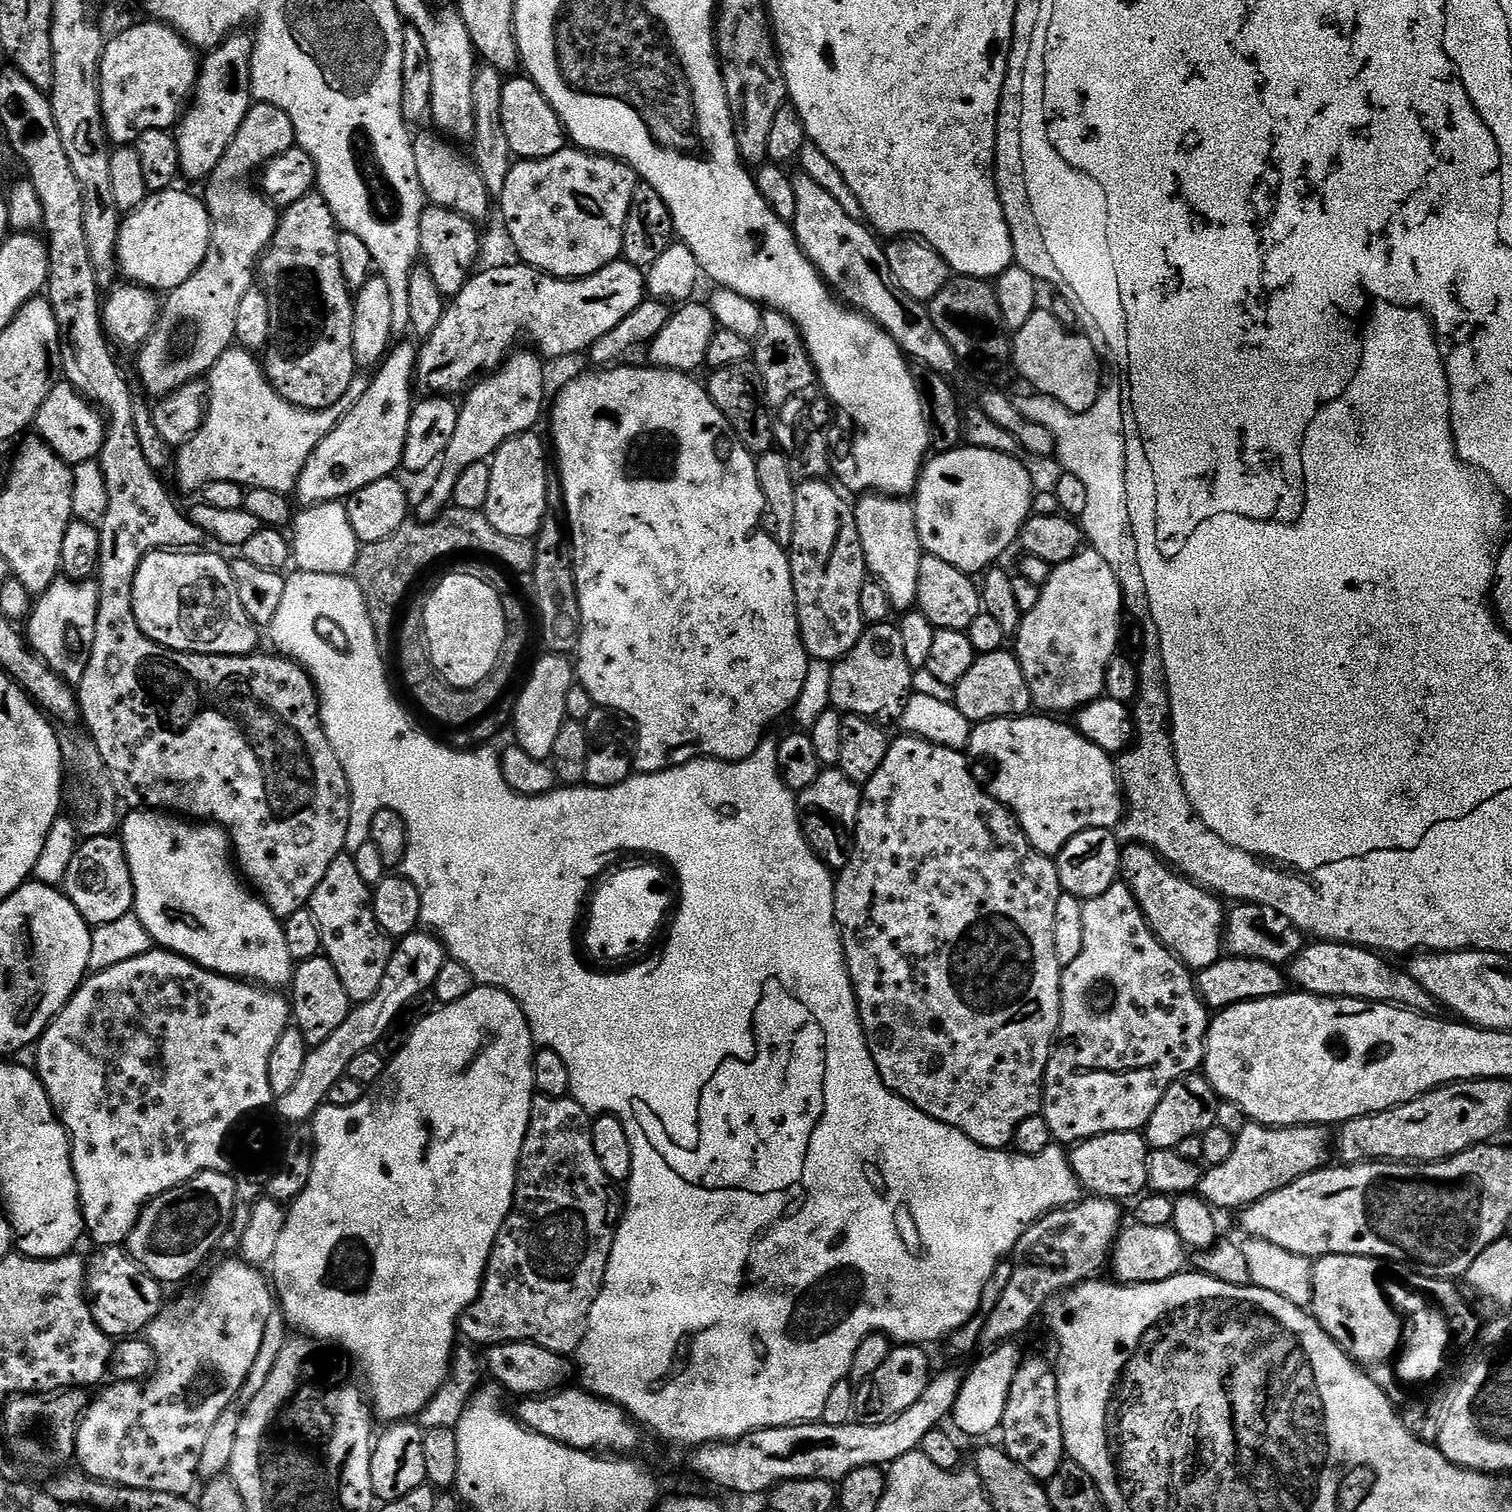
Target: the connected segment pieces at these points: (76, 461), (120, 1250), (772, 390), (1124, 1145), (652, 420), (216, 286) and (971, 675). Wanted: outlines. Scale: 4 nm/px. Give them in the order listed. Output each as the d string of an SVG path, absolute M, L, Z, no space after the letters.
M57 382L52 385L46 402L38 410L34 428L39 439L45 440L68 464L79 466L87 460L95 461L104 445L106 421L93 405L89 404L71 384Z
M123 1247L100 1248L87 1261L87 1289L98 1326L113 1338L132 1338L143 1333L160 1309L165 1307L165 1285L153 1278Z
M775 310L764 312L762 330L754 341L754 363L764 380L764 395L766 403L773 413L778 414L778 420L788 424L795 414L795 404L812 404L818 393L818 377L816 367L808 353L808 347L796 324L782 313Z
M1140 1132L1102 1134L1089 1140L1081 1140L1070 1152L1072 1169L1081 1189L1085 1193L1117 1202L1128 1199L1131 1201L1148 1188L1149 1157L1147 1139Z
M608 366L603 370L592 370L589 376L580 376L572 380L560 392L556 405L552 408L552 436L556 439L554 444L554 460L560 463L560 477L558 483L564 494L563 511L568 511L566 524L570 529L570 551L572 553L572 568L576 572L576 585L578 586L578 602L582 610L582 622L580 623L580 644L574 653L575 679L592 696L593 705L609 709L617 714L623 714L634 725L638 733L636 742L636 755L634 768L637 773L665 772L668 768L677 768L688 764L692 760L701 758L706 760L748 760L765 743L764 728L768 728L779 716L788 716L798 702L802 686L806 683L806 674L810 657L804 649L804 643L800 637L800 623L796 613L796 595L794 594L794 576L792 574L792 560L787 556L785 545L774 542L762 527L765 514L764 495L762 486L758 486L758 470L756 469L756 456L749 452L736 438L736 431L732 429L728 419L718 410L718 406L710 398L707 387L696 381L695 375L687 372L671 372L668 368L620 368L621 366Z
M259 102L253 103L252 109L246 114L242 126L238 126L238 134L234 134L234 142L222 154L222 162L212 171L206 181L208 189L202 192L202 199L208 206L208 213L212 219L212 245L198 270L182 286L167 293L165 302L159 309L159 315L154 321L147 340L138 348L140 357L136 360L136 368L140 371L140 384L145 388L147 395L152 398L169 396L186 386L191 380L207 377L212 367L222 358L227 348L233 347L236 335L234 334L234 318L238 318L238 306L246 294L246 290L254 287L252 275L257 275L260 257L270 246L280 224L280 216L276 205L270 203L268 197L261 194L255 187L251 188L244 179L252 171L263 169L278 154L286 154L286 150L297 147L296 131L278 106L270 106Z
M1008 650L977 655L969 673L962 678L962 682L955 684L954 692L956 708L962 710L962 714L966 714L966 718L973 722L1026 716L1034 708L1032 691L1026 682L1020 659Z

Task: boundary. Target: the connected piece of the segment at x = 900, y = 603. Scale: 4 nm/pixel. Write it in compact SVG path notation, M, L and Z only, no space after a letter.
M864 494L859 500L860 508L855 509L855 514L869 573L886 590L897 613L903 614L915 609L918 598L918 570L926 554L924 547L920 545L915 507L903 499L879 494Z

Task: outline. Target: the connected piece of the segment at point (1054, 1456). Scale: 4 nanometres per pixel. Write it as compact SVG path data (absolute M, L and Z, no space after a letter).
M1028 1355L1021 1359L1010 1386L1010 1398L1006 1402L1006 1414L1002 1414L999 1431L1004 1432L1004 1451L1018 1462L1018 1466L1022 1466L1022 1470L1026 1470L1026 1474L1041 1482L1058 1474L1058 1466L1062 1466L1066 1459L1064 1415L1060 1405L1058 1372L1051 1359Z

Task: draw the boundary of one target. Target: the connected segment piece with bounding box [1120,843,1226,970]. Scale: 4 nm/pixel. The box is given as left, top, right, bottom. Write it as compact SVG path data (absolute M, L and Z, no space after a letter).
M1125 843L1121 847L1120 874L1123 883L1132 889L1154 934L1186 967L1193 970L1209 968L1222 958L1226 948L1226 908L1223 908L1225 905L1221 897L1189 880L1187 876L1180 875L1171 864L1164 863L1153 848L1145 844Z

